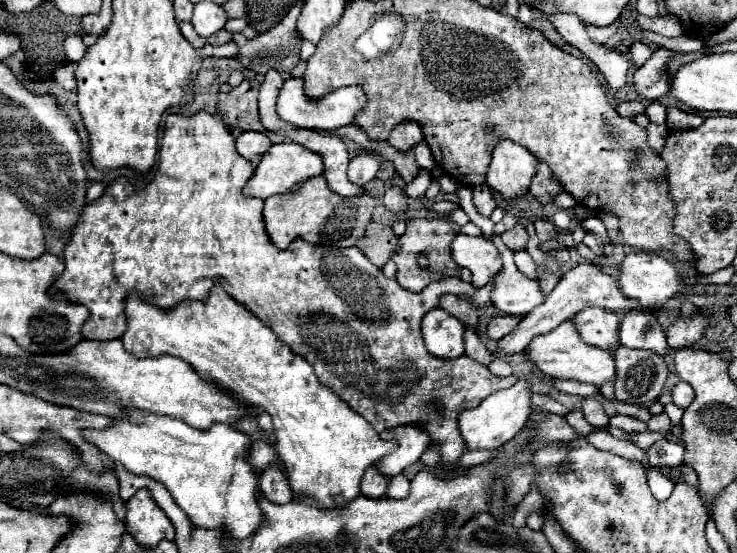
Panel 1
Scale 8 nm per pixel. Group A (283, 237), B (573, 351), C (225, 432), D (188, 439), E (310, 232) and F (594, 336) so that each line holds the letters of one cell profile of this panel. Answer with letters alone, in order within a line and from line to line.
A E
B
C D
F

